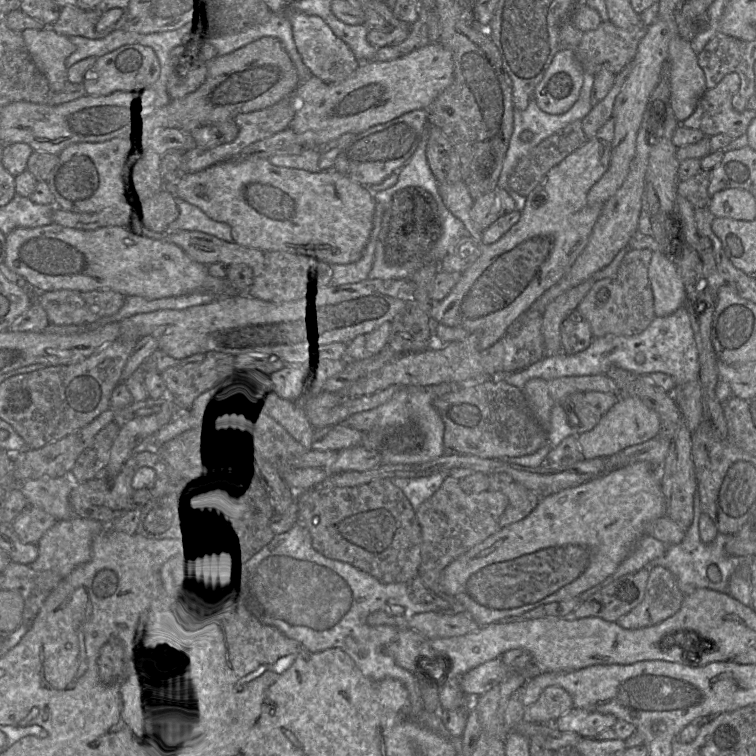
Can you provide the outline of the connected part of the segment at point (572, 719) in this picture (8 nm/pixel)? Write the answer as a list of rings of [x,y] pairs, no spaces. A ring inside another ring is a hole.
[[[572,708],[553,722],[561,731],[570,731],[581,737],[594,738],[598,733],[613,728],[617,718],[612,714],[587,712],[582,709]]]

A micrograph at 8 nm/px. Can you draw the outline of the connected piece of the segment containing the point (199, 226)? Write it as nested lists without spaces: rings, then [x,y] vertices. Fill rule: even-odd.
[[[177,198],[180,211],[178,219],[169,226],[169,233],[181,231],[196,231],[214,236],[225,242],[232,243],[232,229],[223,222],[217,222],[208,217],[198,207]]]

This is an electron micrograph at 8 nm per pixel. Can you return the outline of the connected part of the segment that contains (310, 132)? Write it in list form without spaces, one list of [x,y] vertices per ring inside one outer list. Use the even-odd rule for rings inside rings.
[[[429,42],[427,45],[394,60],[362,62],[349,77],[338,83],[327,83],[318,77],[311,76],[301,82],[295,91],[297,110],[289,128],[297,134],[308,136],[322,147],[346,133],[358,134],[406,113],[427,108],[452,83],[453,78],[452,53],[440,42]]]

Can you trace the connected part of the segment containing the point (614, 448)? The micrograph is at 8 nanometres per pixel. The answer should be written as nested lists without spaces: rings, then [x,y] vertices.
[[[621,396],[619,401],[590,431],[578,436],[584,459],[607,458],[625,448],[646,442],[660,433],[661,422],[656,411],[638,397]]]

